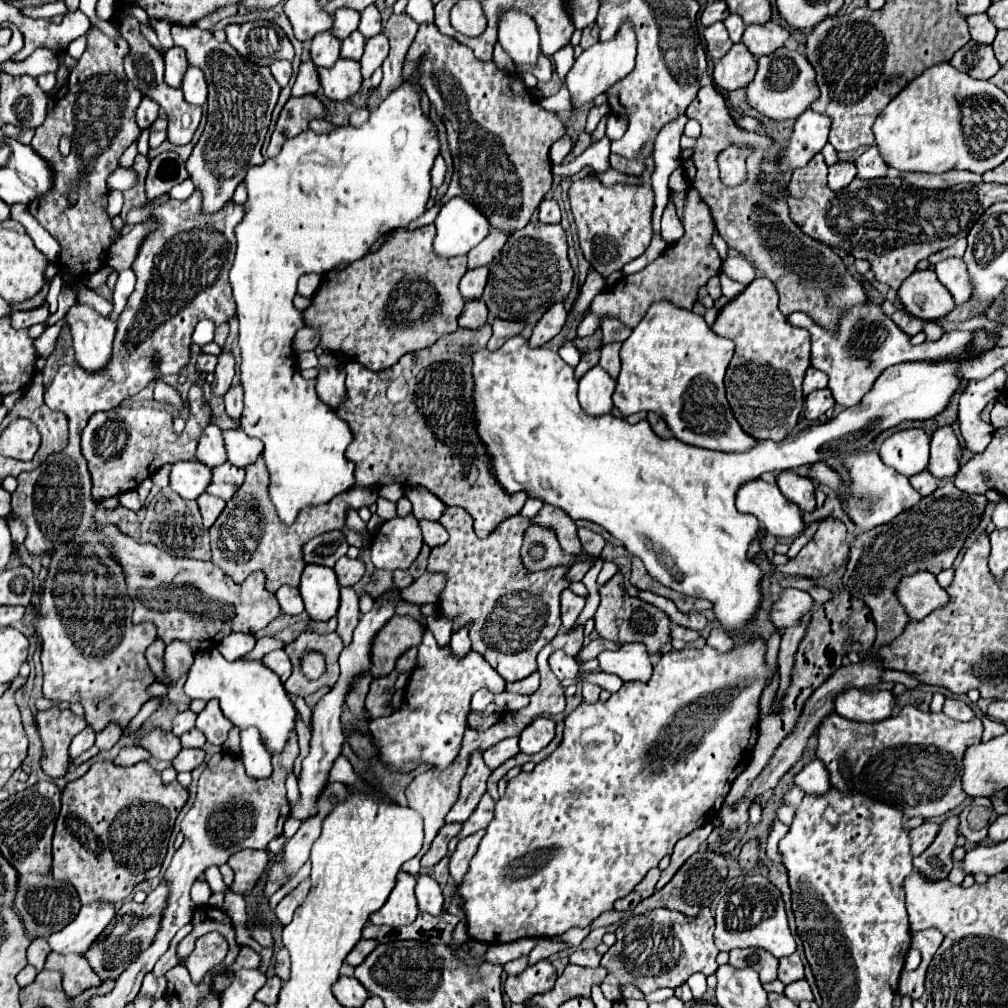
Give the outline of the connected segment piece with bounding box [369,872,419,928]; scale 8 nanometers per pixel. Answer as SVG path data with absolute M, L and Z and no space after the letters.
M399 872L395 888L391 890L391 896L383 904L383 908L369 918L371 924L379 924L379 926L385 924L385 926L399 928L413 922L419 914L413 888L415 888L415 876L407 872Z

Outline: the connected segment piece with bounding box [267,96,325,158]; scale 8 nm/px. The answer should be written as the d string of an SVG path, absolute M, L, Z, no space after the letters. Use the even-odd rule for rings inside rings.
M303 96L303 98L289 98L289 102L285 104L275 132L271 136L269 148L267 148L267 156L273 158L281 152L281 146L285 140L301 134L303 130L307 130L309 120L313 118L321 118L325 112L323 104L315 98L315 96Z

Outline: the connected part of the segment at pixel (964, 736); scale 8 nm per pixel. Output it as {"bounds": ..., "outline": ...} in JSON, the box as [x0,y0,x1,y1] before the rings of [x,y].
{"bounds":[815,706,983,818],"outline":[[[905,706],[899,716],[875,724],[845,720],[831,712],[817,728],[815,754],[829,770],[831,784],[839,790],[845,792],[849,788],[839,772],[839,754],[845,754],[851,768],[853,790],[893,804],[909,818],[933,818],[951,812],[963,802],[963,750],[967,746],[979,744],[981,734],[983,724],[979,718],[959,722],[945,716],[943,712],[921,712],[915,706]]]}

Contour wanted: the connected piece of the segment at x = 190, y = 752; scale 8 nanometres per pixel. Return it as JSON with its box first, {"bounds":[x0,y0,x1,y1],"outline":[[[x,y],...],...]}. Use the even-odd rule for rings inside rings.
{"bounds":[173,748,205,772],"outline":[[[181,748],[181,752],[177,754],[177,758],[173,758],[173,768],[177,772],[191,772],[193,768],[197,768],[205,758],[203,750],[195,750],[195,748]]]}

